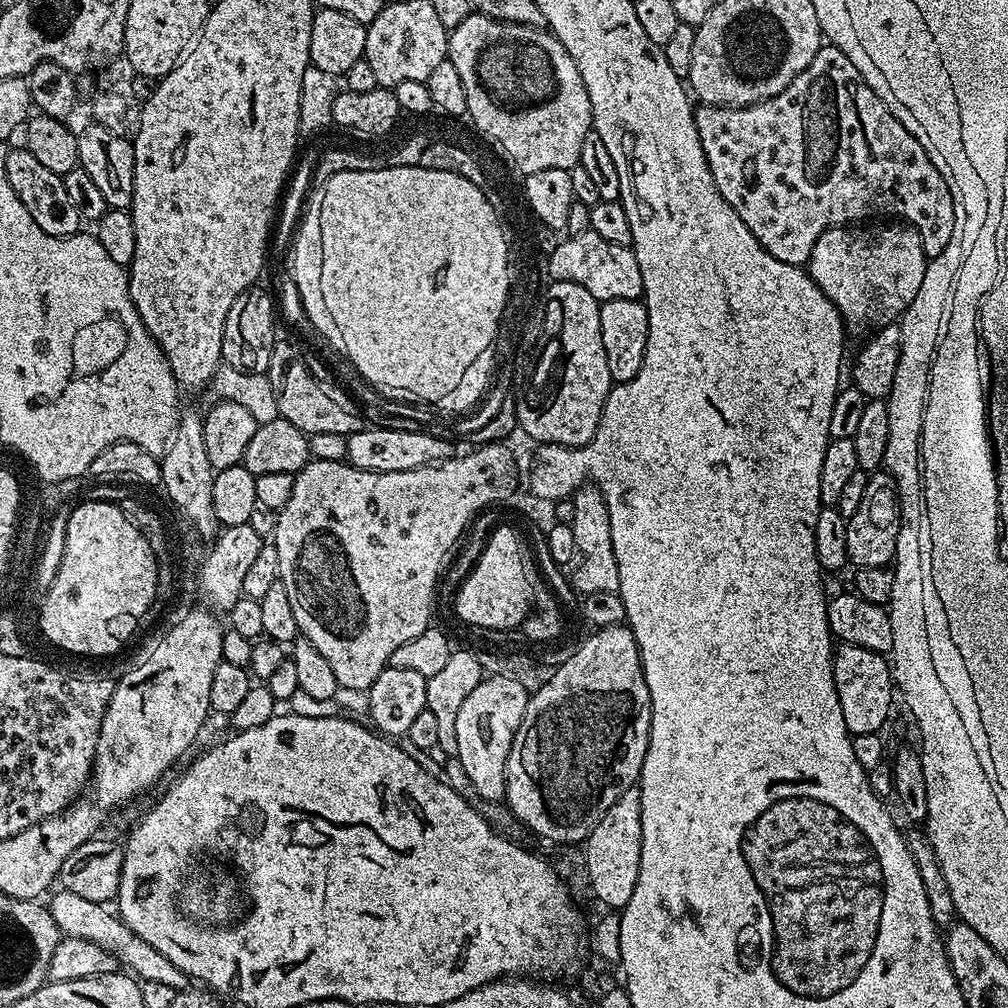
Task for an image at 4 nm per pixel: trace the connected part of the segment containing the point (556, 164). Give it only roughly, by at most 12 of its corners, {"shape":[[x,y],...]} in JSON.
{"shape":[[449,31],[467,119],[516,172],[569,170],[590,94],[551,31]]}

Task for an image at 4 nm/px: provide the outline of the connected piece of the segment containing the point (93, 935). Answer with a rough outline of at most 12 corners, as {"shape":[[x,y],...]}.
{"shape":[[59,889],[48,909],[141,981],[177,991],[192,979],[105,905]]}

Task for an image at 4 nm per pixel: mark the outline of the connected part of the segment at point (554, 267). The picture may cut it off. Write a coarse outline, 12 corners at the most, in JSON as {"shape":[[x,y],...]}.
{"shape":[[574,232],[547,258],[552,280],[598,301],[641,299],[629,246]]}

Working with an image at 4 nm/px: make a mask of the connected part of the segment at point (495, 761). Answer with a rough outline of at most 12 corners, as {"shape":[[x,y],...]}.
{"shape":[[485,675],[458,710],[455,759],[484,800],[506,762],[530,693]]}

